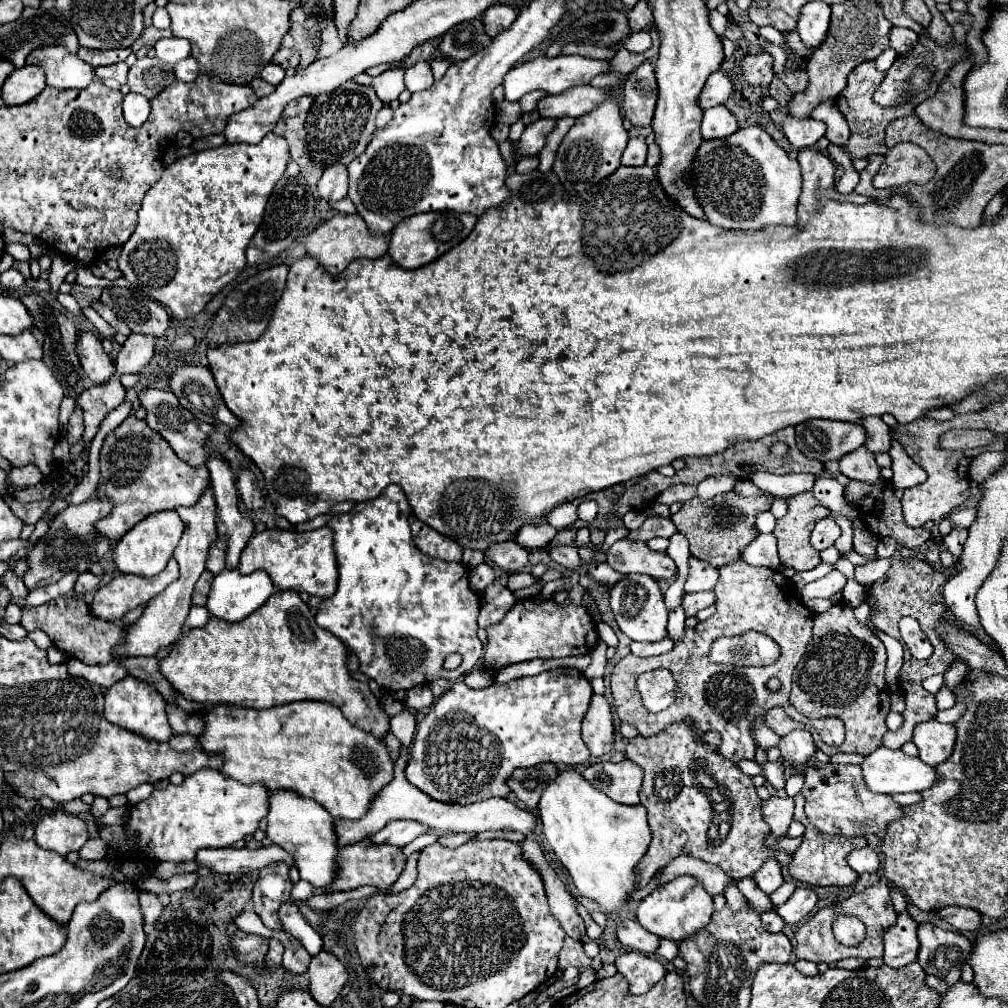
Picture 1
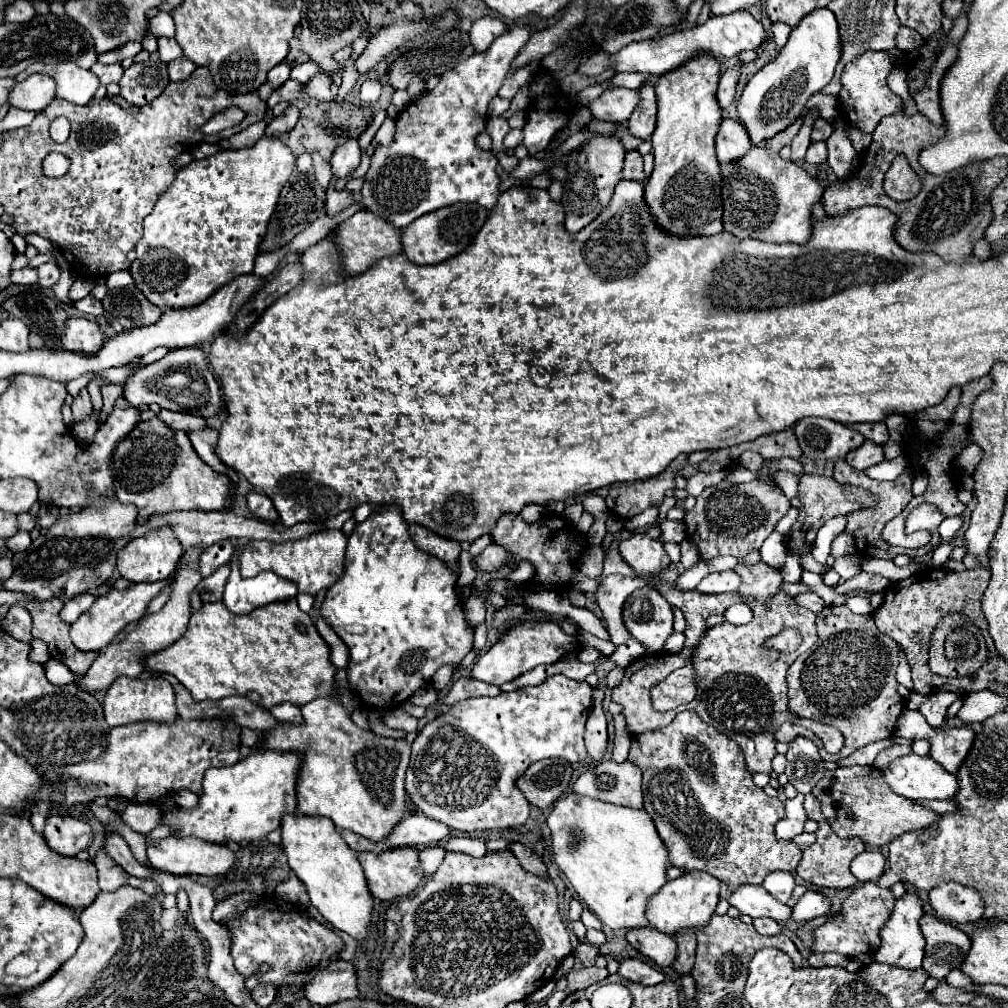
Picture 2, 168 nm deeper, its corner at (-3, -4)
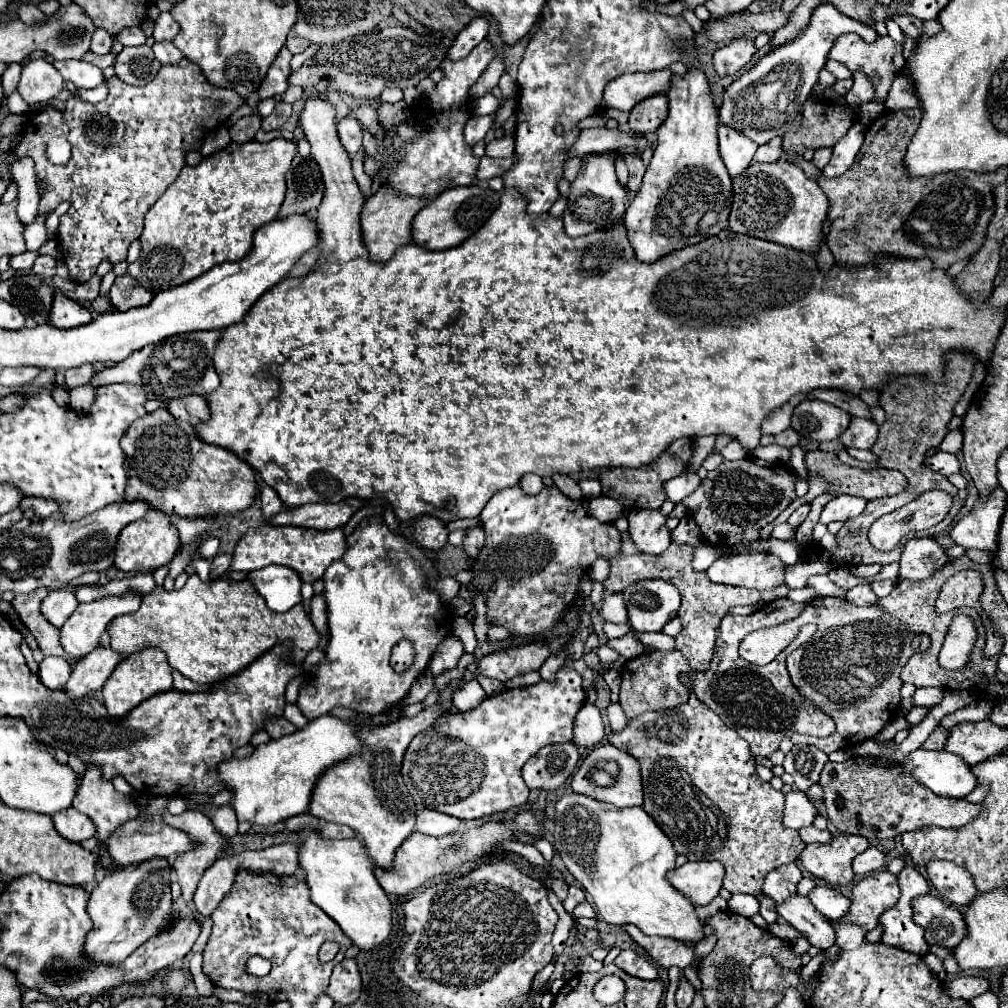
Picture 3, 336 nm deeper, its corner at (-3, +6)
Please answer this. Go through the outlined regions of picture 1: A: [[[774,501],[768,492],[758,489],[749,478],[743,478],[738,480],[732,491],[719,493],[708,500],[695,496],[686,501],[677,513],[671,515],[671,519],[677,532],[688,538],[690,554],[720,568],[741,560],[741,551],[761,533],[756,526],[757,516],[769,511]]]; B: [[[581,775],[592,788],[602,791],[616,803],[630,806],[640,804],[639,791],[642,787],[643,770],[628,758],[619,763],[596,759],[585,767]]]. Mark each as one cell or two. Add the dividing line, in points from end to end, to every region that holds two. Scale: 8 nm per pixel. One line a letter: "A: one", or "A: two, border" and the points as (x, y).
A: two, border (732, 491), (742, 496), (763, 494), (768, 496)
B: one

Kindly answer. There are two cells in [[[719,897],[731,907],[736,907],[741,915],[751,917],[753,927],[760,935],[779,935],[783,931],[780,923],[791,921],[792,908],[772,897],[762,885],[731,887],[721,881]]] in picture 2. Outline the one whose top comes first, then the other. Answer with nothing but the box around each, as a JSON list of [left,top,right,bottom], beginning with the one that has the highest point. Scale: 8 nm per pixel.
[[719,881,792,923],[752,917,783,936]]

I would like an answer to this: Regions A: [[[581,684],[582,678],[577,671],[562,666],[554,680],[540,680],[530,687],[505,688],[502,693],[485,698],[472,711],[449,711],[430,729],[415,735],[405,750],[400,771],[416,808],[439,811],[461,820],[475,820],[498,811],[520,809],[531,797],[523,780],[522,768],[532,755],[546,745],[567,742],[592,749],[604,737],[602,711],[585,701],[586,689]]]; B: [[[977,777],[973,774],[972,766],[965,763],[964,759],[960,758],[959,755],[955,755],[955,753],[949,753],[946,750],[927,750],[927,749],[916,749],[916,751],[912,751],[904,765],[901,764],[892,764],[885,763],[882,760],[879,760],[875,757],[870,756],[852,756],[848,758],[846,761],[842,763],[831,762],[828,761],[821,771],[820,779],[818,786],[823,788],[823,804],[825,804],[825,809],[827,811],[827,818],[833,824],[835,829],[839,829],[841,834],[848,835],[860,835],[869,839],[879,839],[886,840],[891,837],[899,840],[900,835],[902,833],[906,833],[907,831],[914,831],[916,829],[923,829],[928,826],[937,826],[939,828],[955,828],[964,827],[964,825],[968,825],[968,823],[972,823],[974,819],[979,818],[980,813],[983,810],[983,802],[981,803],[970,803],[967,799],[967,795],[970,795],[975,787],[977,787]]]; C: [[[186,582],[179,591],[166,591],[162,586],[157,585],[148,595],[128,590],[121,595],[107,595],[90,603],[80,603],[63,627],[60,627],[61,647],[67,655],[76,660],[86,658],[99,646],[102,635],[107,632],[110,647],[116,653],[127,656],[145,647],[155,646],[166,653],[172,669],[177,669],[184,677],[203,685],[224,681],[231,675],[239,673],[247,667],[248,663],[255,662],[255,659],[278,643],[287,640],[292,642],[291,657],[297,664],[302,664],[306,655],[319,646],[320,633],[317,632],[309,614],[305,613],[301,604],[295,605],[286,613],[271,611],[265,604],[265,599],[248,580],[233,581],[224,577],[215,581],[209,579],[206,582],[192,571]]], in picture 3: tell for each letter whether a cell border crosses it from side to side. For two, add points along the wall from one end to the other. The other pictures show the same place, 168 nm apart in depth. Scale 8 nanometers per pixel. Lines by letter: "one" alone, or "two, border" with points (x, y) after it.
A: two, border (586, 702), (574, 716), (572, 741)
B: two, border (904, 765), (916, 780), (933, 792), (943, 796), (963, 798)
C: two, border (140, 594), (139, 606), (132, 612), (116, 616), (106, 626), (105, 631)

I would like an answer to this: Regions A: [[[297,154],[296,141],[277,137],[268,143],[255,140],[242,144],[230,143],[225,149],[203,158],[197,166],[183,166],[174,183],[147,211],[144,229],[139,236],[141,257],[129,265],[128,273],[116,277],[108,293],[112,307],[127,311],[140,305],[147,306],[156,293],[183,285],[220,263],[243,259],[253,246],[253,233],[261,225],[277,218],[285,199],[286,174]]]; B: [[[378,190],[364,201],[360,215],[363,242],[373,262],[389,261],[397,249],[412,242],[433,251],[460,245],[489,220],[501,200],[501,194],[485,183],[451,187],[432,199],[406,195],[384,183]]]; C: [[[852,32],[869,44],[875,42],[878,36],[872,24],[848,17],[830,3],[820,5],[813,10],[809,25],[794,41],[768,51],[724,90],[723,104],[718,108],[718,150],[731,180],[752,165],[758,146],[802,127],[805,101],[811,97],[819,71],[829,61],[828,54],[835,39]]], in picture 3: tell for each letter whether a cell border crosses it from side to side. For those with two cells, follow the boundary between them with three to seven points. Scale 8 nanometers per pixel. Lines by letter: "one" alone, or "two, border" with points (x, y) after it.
A: two, border (128, 273), (142, 286), (154, 293)
B: two, border (431, 199), (412, 218), (411, 238), (413, 241)
C: two, border (720, 125), (730, 126), (744, 134), (757, 146)

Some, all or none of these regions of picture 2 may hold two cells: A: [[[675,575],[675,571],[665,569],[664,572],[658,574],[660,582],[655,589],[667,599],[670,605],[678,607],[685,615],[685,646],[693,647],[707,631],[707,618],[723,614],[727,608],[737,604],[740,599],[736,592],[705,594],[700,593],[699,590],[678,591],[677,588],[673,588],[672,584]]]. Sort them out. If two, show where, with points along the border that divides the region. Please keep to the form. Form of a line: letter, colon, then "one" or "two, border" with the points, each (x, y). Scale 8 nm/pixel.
A: one

